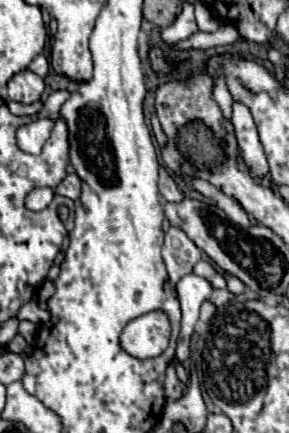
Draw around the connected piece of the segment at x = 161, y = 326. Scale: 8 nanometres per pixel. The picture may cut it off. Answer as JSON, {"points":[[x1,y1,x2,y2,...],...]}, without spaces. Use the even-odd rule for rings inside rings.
{"points":[[164,311,146,313,134,321,130,321,120,337,122,349,138,359,158,357,170,341,170,319]]}

